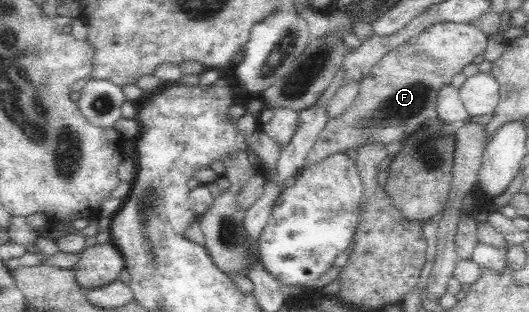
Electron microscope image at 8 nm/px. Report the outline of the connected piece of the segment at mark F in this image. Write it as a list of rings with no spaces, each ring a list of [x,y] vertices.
[[[436,23],[383,55],[382,59],[370,69],[368,76],[360,82],[359,92],[349,108],[339,116],[329,118],[314,147],[305,157],[304,168],[330,155],[346,154],[349,149],[360,150],[371,142],[382,146],[398,143],[418,132],[420,127],[432,125],[438,117],[437,97],[440,89],[448,86],[452,78],[461,73],[464,67],[472,64],[474,57],[484,54],[487,42],[488,36],[469,23]]]

